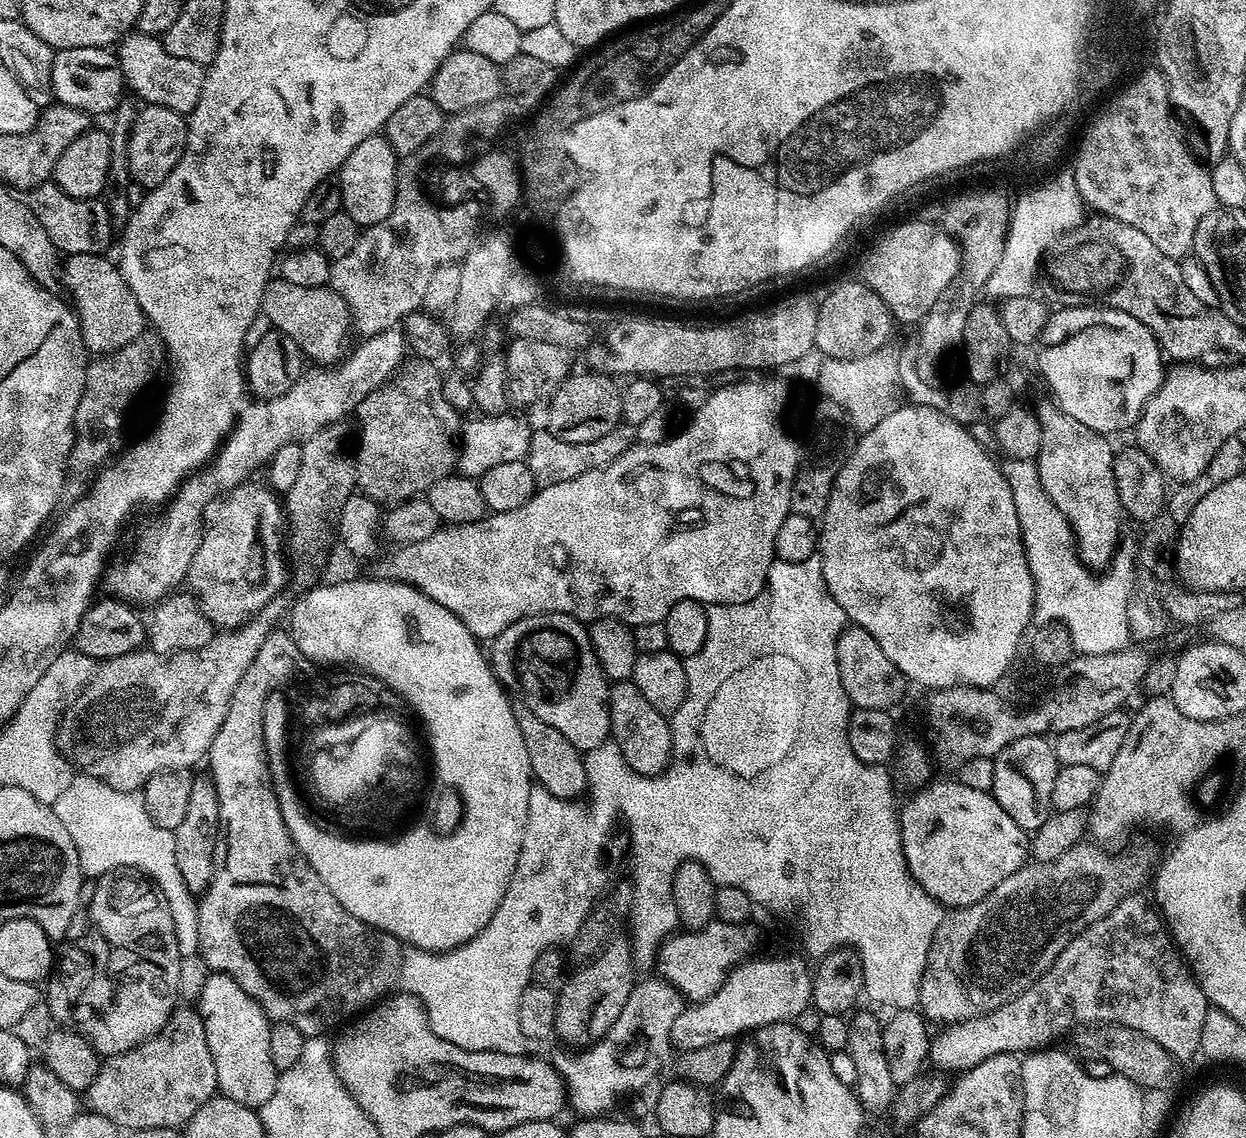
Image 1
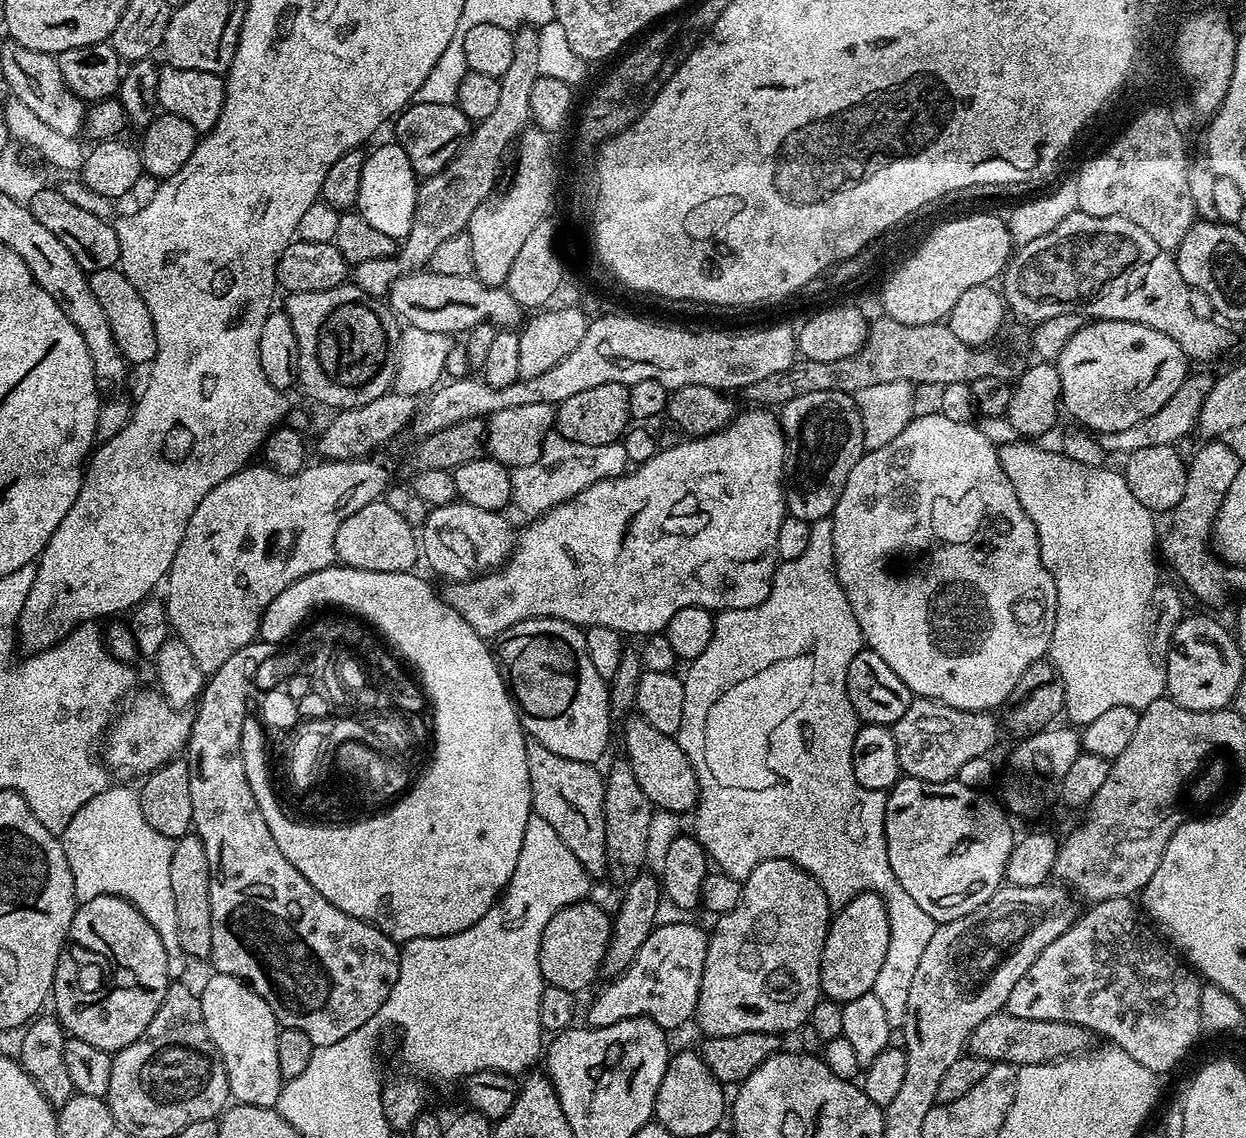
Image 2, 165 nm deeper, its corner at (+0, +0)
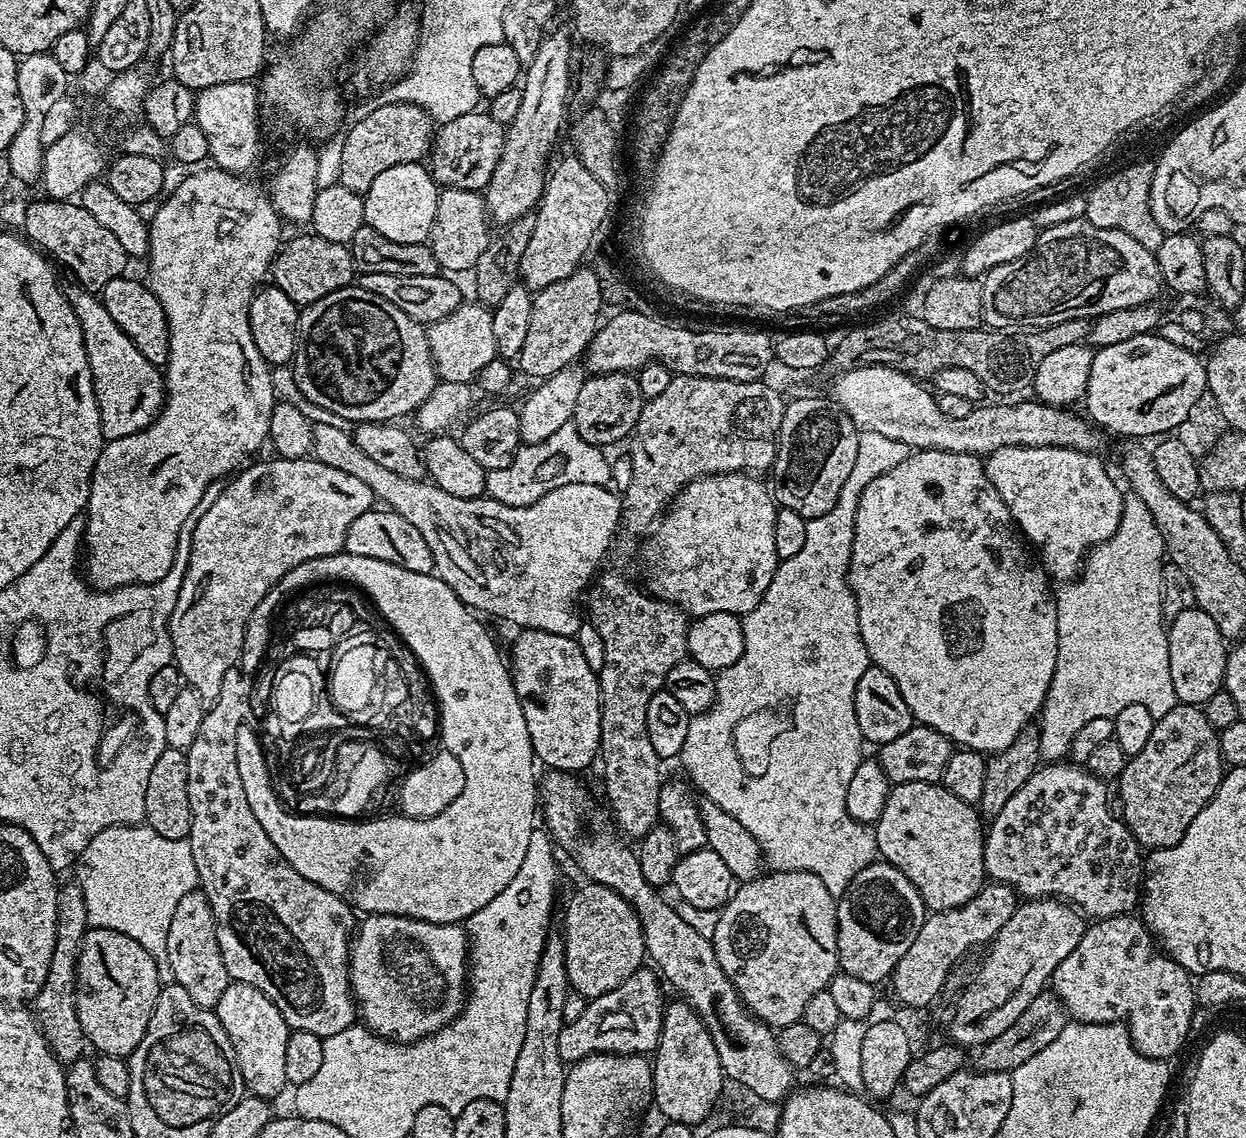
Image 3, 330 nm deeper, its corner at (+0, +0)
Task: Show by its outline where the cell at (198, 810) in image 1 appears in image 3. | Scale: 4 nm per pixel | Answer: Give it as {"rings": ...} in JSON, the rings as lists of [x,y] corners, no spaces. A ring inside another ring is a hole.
{"rings":[[[203,890],[182,894],[182,902],[178,902],[174,918],[170,918],[166,950],[170,954],[170,970],[175,984],[182,986],[198,1006],[215,1009],[218,998],[226,994],[230,977],[226,962],[222,962],[212,907]]]}

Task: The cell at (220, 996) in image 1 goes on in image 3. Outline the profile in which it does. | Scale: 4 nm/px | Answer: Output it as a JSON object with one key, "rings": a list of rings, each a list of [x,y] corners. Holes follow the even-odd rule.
{"rings":[[[232,982],[229,983],[226,994],[222,994],[222,998],[218,998],[214,1011],[230,1038],[232,1055],[238,1058],[238,1070],[244,1079],[245,1089],[253,1096],[265,1098],[273,1098],[272,1096],[276,1096],[283,1089],[287,1089],[289,1084],[285,1071],[285,1055],[290,1029],[288,1023],[282,1018],[278,1006],[274,1006],[274,1002],[270,998],[266,998],[266,994],[262,994],[262,990],[258,990],[249,984]]]}

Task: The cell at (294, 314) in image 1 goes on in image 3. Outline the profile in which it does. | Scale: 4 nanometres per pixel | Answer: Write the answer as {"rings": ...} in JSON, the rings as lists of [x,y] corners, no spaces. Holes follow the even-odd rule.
{"rings":[[[359,286],[334,290],[334,294],[300,308],[296,354],[290,366],[302,394],[345,422],[399,421],[399,416],[415,413],[438,382],[425,325],[402,314],[394,302],[386,302],[386,298],[378,298],[378,294],[370,294],[370,290]]]}

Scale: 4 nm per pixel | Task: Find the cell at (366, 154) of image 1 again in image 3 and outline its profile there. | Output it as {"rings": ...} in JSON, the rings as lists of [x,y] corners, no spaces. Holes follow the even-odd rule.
{"rings":[[[423,163],[390,166],[390,170],[382,170],[382,174],[374,178],[370,190],[363,193],[365,225],[378,230],[378,234],[386,234],[386,238],[394,242],[423,244],[432,235],[440,194],[441,189]]]}

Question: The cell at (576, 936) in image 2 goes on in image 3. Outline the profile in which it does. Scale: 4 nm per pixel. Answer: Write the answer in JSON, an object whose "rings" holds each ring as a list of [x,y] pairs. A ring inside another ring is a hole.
{"rings":[[[584,882],[584,885],[573,894],[564,908],[564,949],[566,950],[566,974],[571,991],[587,997],[588,1000],[598,998],[626,982],[630,974],[634,974],[645,963],[644,935],[638,914],[614,890],[601,884]]]}

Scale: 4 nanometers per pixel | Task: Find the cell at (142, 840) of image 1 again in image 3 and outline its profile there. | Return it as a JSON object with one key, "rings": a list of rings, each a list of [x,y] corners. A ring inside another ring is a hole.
{"rings":[[[143,823],[115,824],[90,838],[90,846],[80,851],[75,872],[75,883],[80,885],[82,898],[86,898],[89,925],[118,930],[118,934],[134,938],[154,958],[161,985],[173,983],[166,950],[170,918],[174,918],[182,894],[198,888],[194,854],[187,840],[162,838],[162,834]]]}

